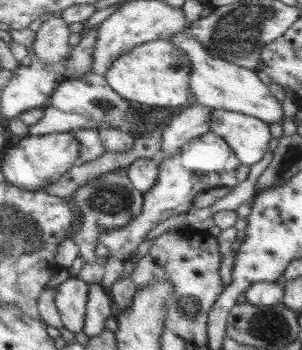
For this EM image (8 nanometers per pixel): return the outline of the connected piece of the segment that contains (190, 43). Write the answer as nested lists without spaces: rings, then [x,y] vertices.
[[[188,27],[178,31],[168,40],[188,58],[190,64],[190,92],[194,94],[196,102],[211,109],[228,109],[255,116],[268,124],[285,118],[282,104],[274,98],[269,86],[266,86],[260,80],[255,71],[238,66],[220,57],[211,56],[208,50],[192,37]]]

